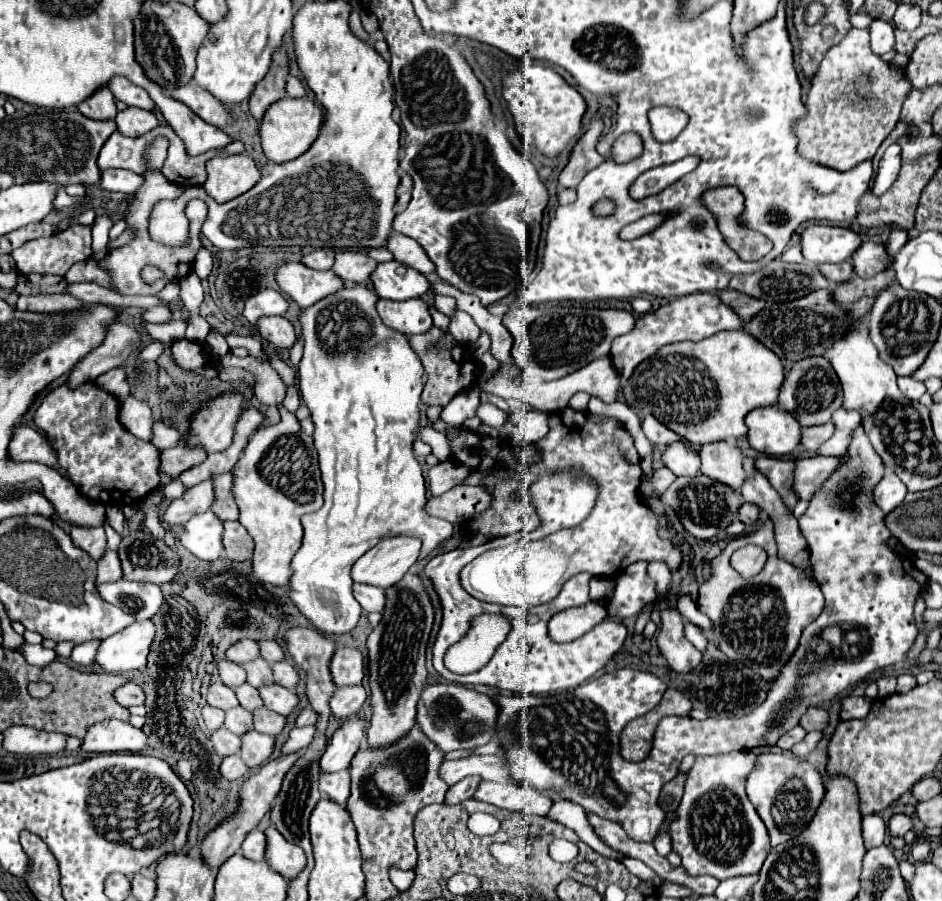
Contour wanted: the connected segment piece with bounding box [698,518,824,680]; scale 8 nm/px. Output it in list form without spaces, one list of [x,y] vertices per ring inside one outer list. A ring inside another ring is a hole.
[[[770,518],[754,534],[730,540],[722,554],[712,558],[710,572],[710,578],[700,584],[698,610],[712,620],[714,638],[720,650],[734,662],[738,662],[740,656],[742,664],[756,670],[762,678],[776,678],[780,666],[788,660],[788,654],[796,650],[804,626],[814,622],[824,608],[824,596],[814,572],[810,568],[798,568],[788,560],[784,562],[784,558],[778,556],[774,522]],[[746,544],[756,544],[768,554],[764,570],[752,578],[742,578],[730,564],[730,556]]]

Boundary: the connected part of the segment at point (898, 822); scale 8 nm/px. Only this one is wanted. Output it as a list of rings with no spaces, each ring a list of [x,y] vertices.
[[[892,814],[888,820],[888,830],[892,836],[904,836],[908,830],[912,830],[912,820],[906,814]]]

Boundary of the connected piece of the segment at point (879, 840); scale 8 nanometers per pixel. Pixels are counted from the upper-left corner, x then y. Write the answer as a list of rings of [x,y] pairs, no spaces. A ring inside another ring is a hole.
[[[878,814],[862,816],[862,838],[868,850],[882,846],[886,838],[886,822]]]

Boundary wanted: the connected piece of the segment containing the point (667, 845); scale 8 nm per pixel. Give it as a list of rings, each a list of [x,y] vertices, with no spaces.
[[[664,832],[664,834],[660,834],[656,840],[654,840],[654,848],[658,850],[658,854],[660,856],[666,856],[670,850],[672,850],[672,842],[670,842],[670,834],[668,832]]]

